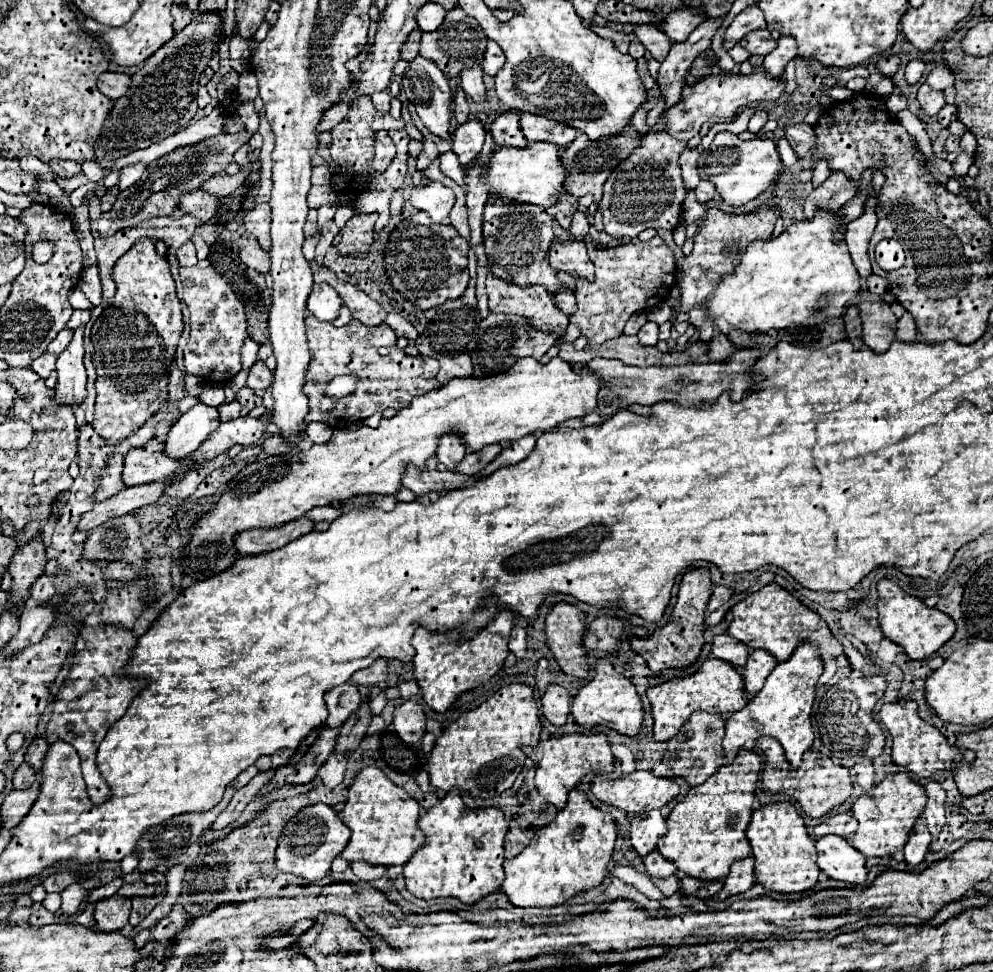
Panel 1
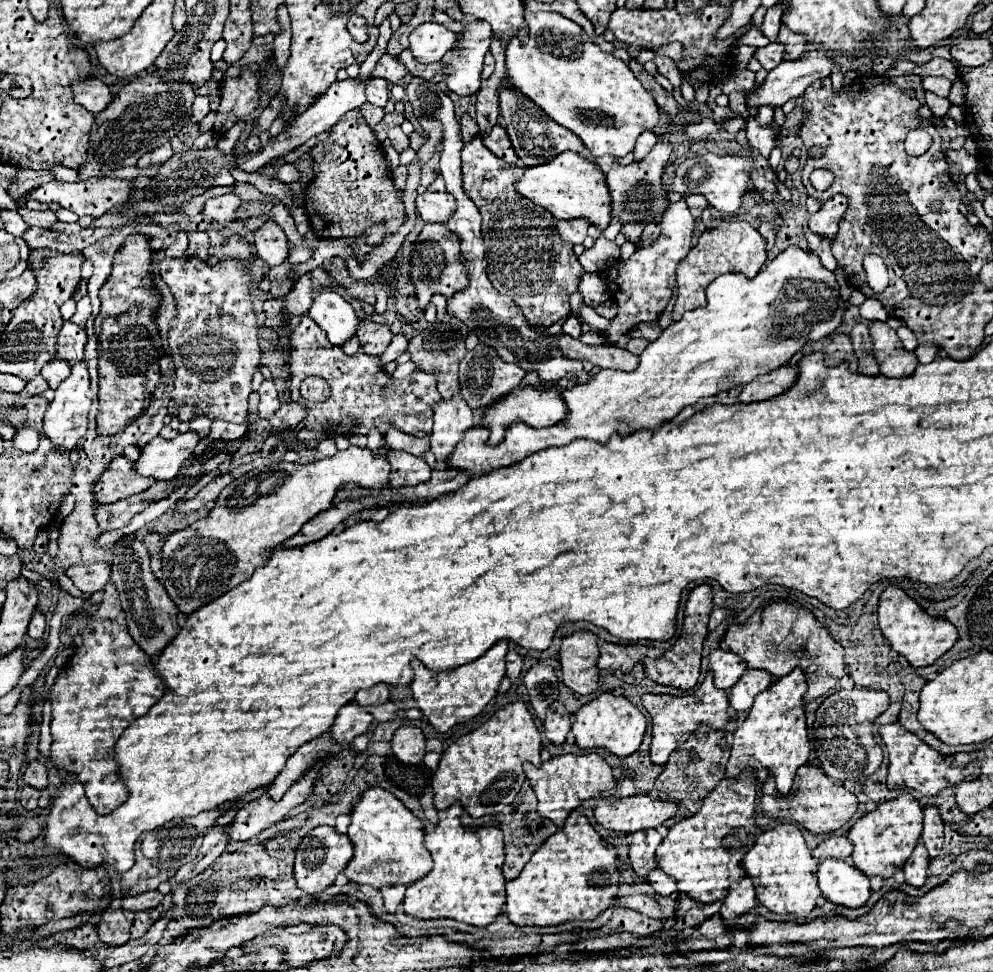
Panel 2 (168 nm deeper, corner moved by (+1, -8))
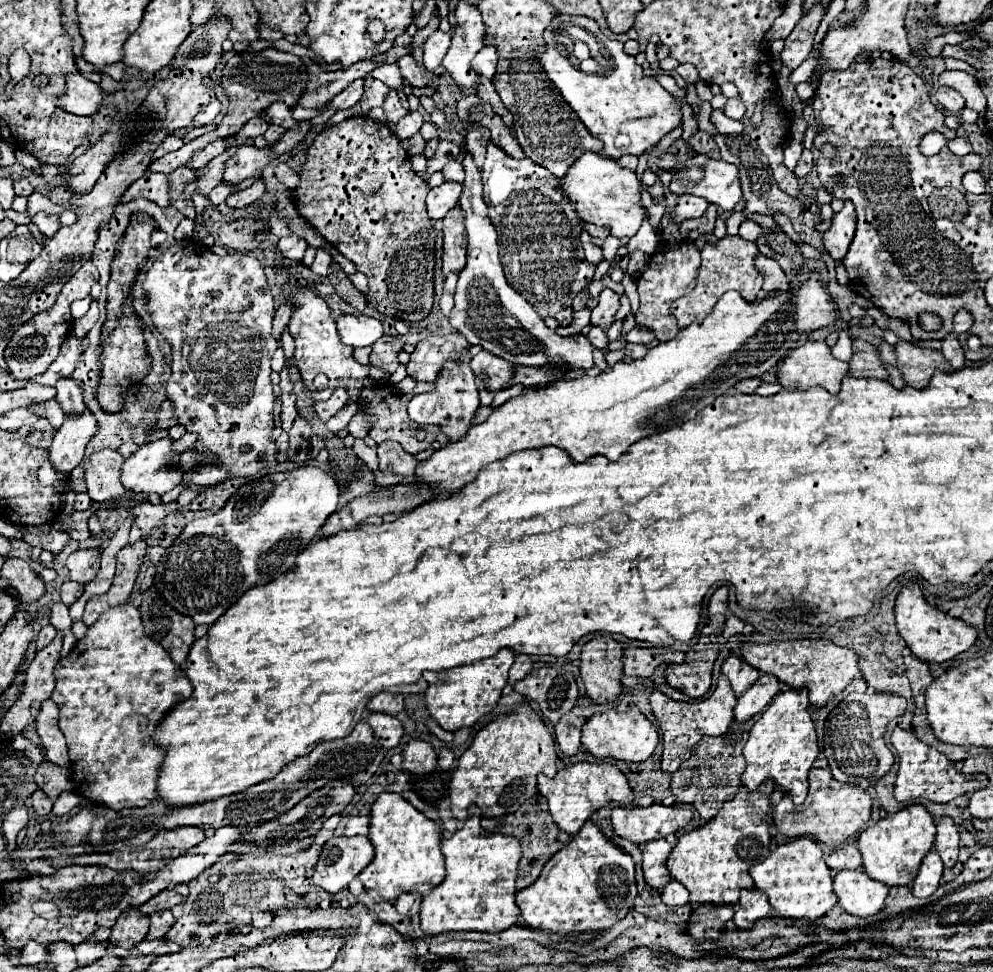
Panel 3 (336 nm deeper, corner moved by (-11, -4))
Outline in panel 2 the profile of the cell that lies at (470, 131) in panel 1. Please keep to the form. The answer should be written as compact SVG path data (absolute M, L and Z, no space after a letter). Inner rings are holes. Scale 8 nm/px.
M475 136L463 148L461 156L463 188L483 216L487 274L491 284L519 304L531 326L549 328L559 318L571 314L569 296L577 290L579 276L585 272L573 252L573 246L563 242L555 232L557 220L551 216L551 212L519 196L515 180L523 176L523 168L511 166L493 156L483 146L481 136Z

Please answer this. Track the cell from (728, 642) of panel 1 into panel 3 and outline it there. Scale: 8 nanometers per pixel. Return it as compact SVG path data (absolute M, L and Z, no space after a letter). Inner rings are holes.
M735 654L725 658L721 672L727 676L727 680L731 682L731 688L737 696L741 696L761 676L761 672L757 668L753 668L741 656L735 656Z

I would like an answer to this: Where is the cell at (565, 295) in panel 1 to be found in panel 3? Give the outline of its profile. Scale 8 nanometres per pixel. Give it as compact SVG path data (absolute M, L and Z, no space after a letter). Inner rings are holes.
M591 326L591 330L589 330L587 338L589 338L589 342L591 342L595 348L599 348L599 350L607 348L607 344L609 344L609 340L607 340L605 332L603 332L601 328L597 328L597 326Z

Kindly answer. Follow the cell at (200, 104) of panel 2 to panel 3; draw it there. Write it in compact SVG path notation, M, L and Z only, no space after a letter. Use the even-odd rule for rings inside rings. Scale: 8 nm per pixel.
M213 100L211 104L207 104L195 118L193 118L193 124L195 126L205 126L205 124L211 124L215 120L215 116L219 114L221 110L221 102L219 100Z

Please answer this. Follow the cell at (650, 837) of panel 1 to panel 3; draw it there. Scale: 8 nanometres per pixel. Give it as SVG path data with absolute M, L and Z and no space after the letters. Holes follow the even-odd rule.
M659 838L659 840L649 840L643 848L643 874L645 874L645 882L659 890L663 888L671 876L669 876L669 870L667 870L667 856L671 852L671 842L667 842L665 838Z

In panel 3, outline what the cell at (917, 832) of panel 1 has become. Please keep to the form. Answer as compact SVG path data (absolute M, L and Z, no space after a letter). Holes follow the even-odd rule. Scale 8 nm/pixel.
M929 850L927 856L923 858L923 862L921 862L921 868L919 868L915 880L913 880L913 886L911 886L913 894L915 894L917 898L927 898L927 896L931 896L931 894L937 890L937 886L941 884L943 868L945 868L945 866L943 866L943 862L939 860L939 854L937 854L935 850Z

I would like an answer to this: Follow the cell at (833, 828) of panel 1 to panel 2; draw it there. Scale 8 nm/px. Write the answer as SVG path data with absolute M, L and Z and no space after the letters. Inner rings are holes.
M831 836L827 840L823 840L815 850L813 856L817 860L825 860L825 858L837 858L837 860L845 860L849 858L853 852L853 846L849 844L847 836Z

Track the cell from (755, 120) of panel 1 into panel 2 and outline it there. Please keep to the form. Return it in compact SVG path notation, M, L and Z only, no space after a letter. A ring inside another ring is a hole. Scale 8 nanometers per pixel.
M731 116L731 118L721 118L723 124L725 124L725 130L729 134L737 134L743 126L745 126L745 120L741 116Z

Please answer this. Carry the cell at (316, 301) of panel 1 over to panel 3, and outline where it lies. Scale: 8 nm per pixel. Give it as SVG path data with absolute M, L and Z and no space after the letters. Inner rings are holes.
M339 314L337 316L337 332L343 344L353 348L371 346L379 336L383 336L381 320L365 314Z

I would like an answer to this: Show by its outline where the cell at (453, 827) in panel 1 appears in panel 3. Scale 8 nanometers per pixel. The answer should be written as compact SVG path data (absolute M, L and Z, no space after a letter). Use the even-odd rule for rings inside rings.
M471 816L463 822L463 828L441 842L441 852L447 862L447 876L421 902L419 916L425 936L449 930L501 932L517 924L515 878L521 858L519 840L499 832L485 832L479 816Z

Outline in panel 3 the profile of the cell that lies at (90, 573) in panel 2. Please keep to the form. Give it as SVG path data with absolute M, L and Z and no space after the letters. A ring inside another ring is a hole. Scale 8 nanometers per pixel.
M87 548L87 550L77 550L67 558L67 568L71 572L71 580L79 584L89 584L97 578L99 574L99 550Z

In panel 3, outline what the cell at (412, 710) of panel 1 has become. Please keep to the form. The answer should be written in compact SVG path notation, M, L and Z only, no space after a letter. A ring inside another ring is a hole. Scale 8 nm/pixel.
M413 738L405 744L403 748L405 756L405 770L415 772L415 774L427 774L437 768L437 754L431 746L431 742L425 742L421 738Z

